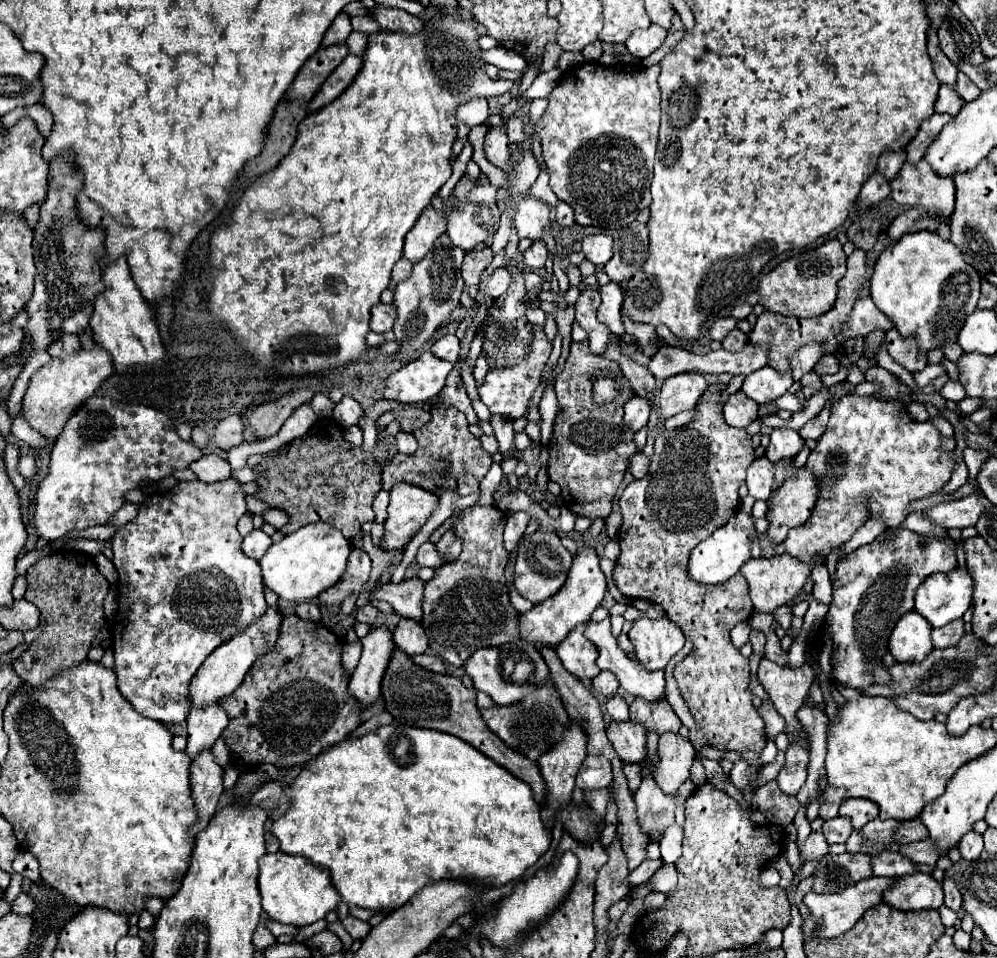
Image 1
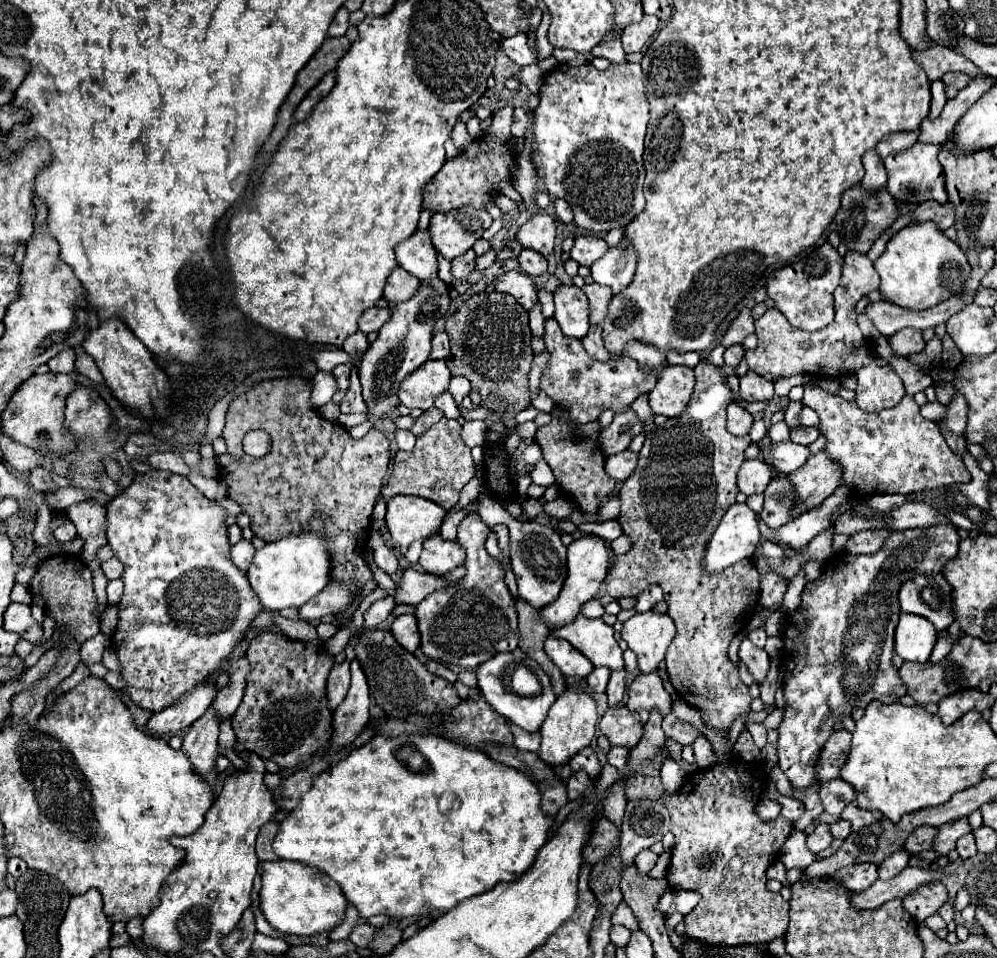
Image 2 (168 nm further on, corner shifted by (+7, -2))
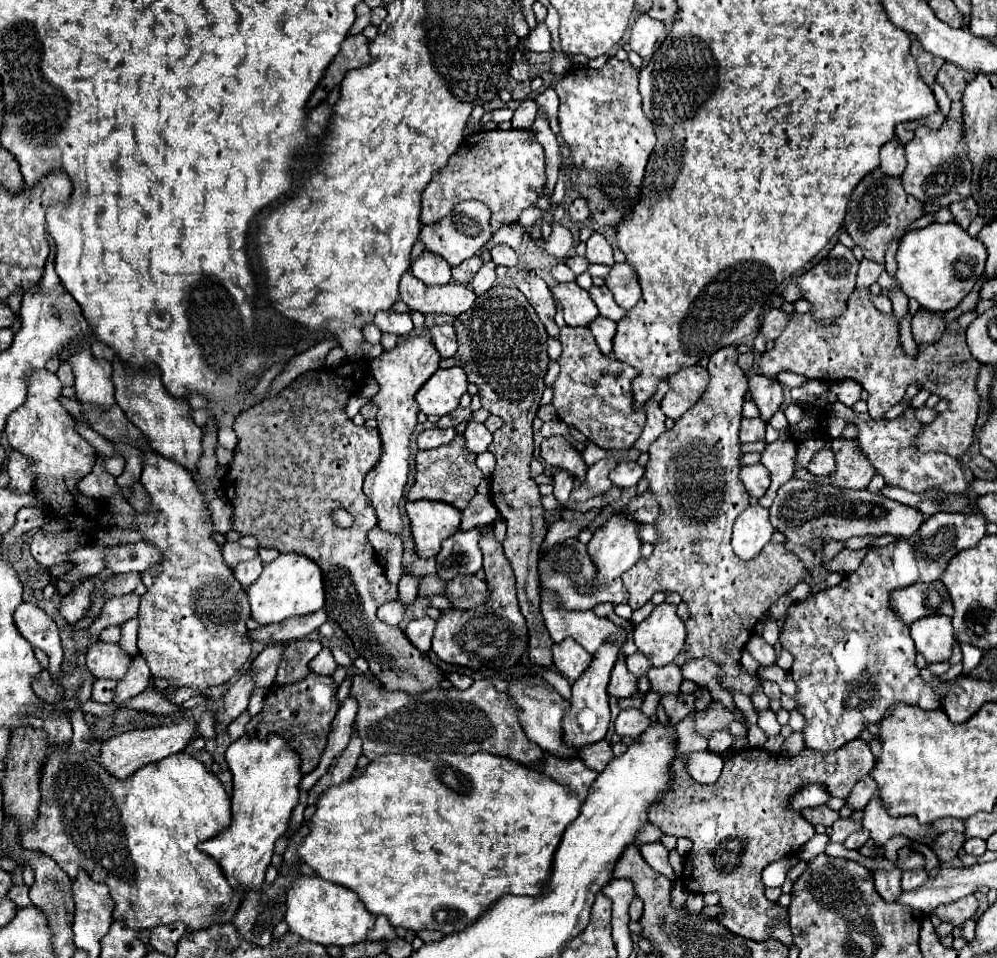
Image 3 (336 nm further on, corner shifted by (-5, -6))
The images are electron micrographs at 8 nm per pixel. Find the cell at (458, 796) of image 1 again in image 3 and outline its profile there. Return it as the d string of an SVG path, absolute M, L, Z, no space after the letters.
M476 752L472 756L460 756L460 754L418 754L418 756L404 756L404 754L386 754L376 760L372 760L366 770L350 780L346 780L340 786L330 786L322 798L318 800L318 810L312 816L310 834L298 844L298 856L308 866L316 870L316 874L328 882L346 886L358 894L366 910L374 916L388 916L388 920L394 926L400 926L404 930L438 930L442 934L454 934L464 928L468 928L478 916L482 916L494 902L498 902L504 894L520 894L520 896L540 896L548 882L552 872L552 860L554 852L560 844L560 838L570 822L576 820L580 814L582 800L568 788L552 778L544 776L542 772L522 766L520 762L492 756L488 752Z

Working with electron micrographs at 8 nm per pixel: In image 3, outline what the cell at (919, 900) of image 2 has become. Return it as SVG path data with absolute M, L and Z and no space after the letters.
M966 896L958 902L952 902L948 906L938 906L934 910L934 914L942 920L942 922L952 922L954 926L962 926L966 920L970 920L978 910L978 900L976 896Z

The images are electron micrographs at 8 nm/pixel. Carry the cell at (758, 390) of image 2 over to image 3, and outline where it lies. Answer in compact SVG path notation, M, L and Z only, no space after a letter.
M762 374L748 376L748 392L760 410L760 420L768 422L772 414L782 406L782 386L776 378L766 378Z

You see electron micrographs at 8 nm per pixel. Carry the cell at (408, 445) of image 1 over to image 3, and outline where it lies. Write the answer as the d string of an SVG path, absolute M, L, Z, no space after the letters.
M432 428L432 430L424 430L424 432L420 432L416 444L418 444L420 450L430 450L430 448L438 448L438 446L450 444L454 436L456 436L454 428L448 428L448 430Z

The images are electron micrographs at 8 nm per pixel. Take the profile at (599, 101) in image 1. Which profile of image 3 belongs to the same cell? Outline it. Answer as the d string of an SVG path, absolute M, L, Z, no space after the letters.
M610 58L600 70L592 70L588 66L572 68L570 74L566 74L554 84L554 90L560 98L560 130L572 156L572 182L576 190L588 200L592 218L602 226L616 226L640 200L640 186L646 162L656 144L654 128L642 112L642 98L638 94L638 70L632 68L628 60L620 62L618 58Z

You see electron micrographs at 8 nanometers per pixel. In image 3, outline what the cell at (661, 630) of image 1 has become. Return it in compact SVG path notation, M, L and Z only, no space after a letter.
M668 602L656 606L632 634L638 650L650 658L656 668L670 664L686 642L684 622L676 614L676 606Z

